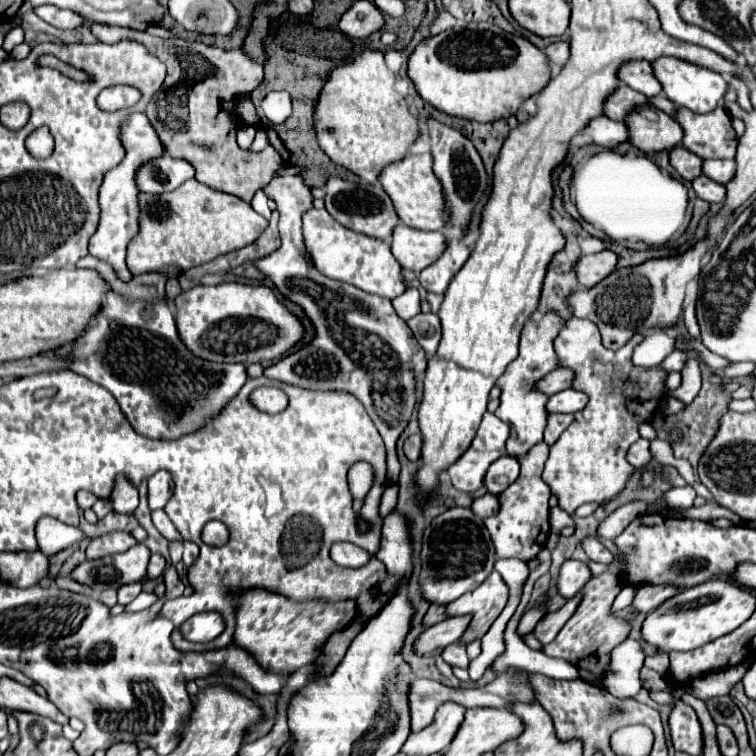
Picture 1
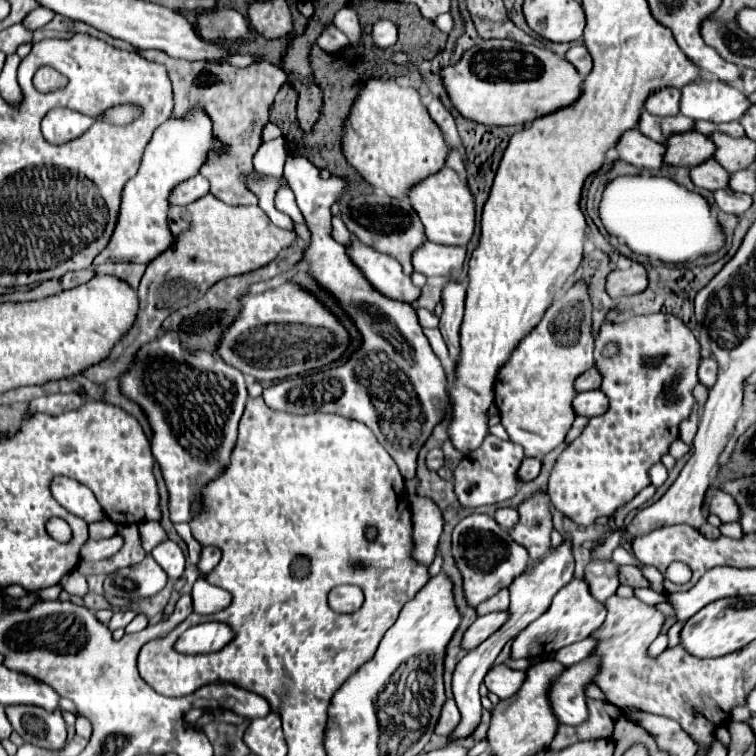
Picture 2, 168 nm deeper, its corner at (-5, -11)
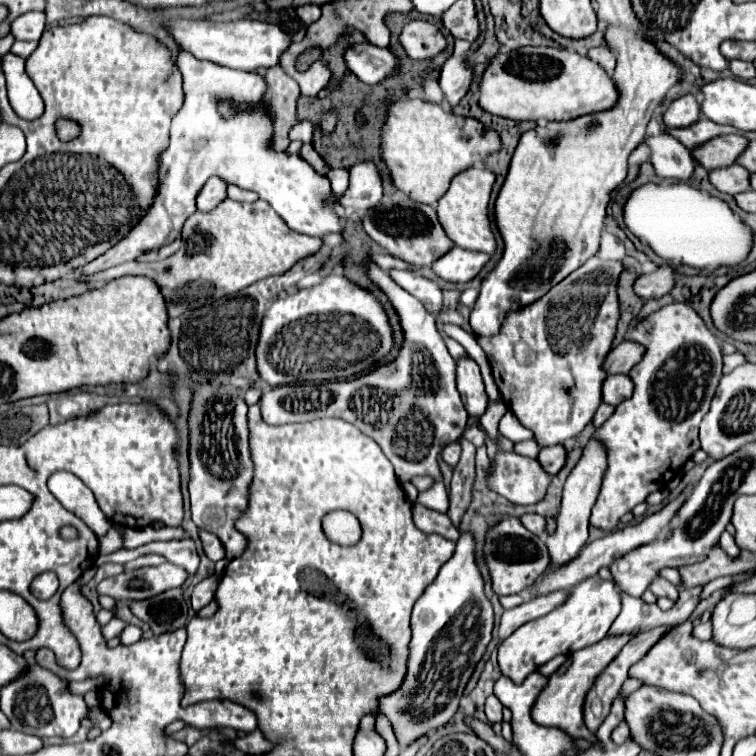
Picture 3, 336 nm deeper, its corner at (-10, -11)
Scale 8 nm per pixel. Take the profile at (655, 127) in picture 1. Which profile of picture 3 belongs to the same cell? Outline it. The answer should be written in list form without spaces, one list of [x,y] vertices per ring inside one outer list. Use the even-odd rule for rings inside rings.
[[[732,134],[732,136],[718,136],[702,144],[700,148],[692,150],[692,154],[696,162],[702,164],[706,170],[716,170],[716,168],[732,166],[746,148],[748,148],[748,140],[740,134]]]

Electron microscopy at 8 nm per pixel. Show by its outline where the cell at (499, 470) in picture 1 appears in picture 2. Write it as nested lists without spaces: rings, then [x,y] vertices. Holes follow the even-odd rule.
[[[525,458],[523,464],[519,466],[519,480],[521,482],[529,482],[529,480],[537,478],[539,470],[541,470],[541,460],[537,460],[537,458]]]

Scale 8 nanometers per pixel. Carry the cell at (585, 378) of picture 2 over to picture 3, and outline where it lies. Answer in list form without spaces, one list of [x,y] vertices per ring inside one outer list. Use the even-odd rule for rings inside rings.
[[[624,340],[618,344],[606,358],[604,370],[608,374],[628,374],[644,356],[644,346],[632,340]]]

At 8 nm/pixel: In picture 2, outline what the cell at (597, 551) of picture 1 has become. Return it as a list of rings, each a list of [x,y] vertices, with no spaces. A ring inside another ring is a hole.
[[[617,564],[617,574],[619,574],[619,582],[621,584],[629,584],[631,588],[635,588],[635,586],[649,586],[637,566]]]

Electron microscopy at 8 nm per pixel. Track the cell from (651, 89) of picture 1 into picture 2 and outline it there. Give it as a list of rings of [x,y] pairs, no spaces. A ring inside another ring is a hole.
[[[661,88],[645,100],[645,110],[653,116],[677,116],[681,92],[677,88]]]

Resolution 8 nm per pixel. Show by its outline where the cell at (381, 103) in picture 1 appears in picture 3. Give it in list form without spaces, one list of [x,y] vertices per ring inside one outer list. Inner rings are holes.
[[[402,100],[392,104],[382,130],[382,156],[392,174],[394,186],[420,204],[436,204],[436,200],[440,200],[440,196],[444,196],[444,192],[448,190],[452,176],[468,170],[476,162],[484,162],[492,152],[498,150],[500,134],[496,130],[486,128],[478,118],[458,116],[454,112],[446,112],[438,104],[424,100]]]

